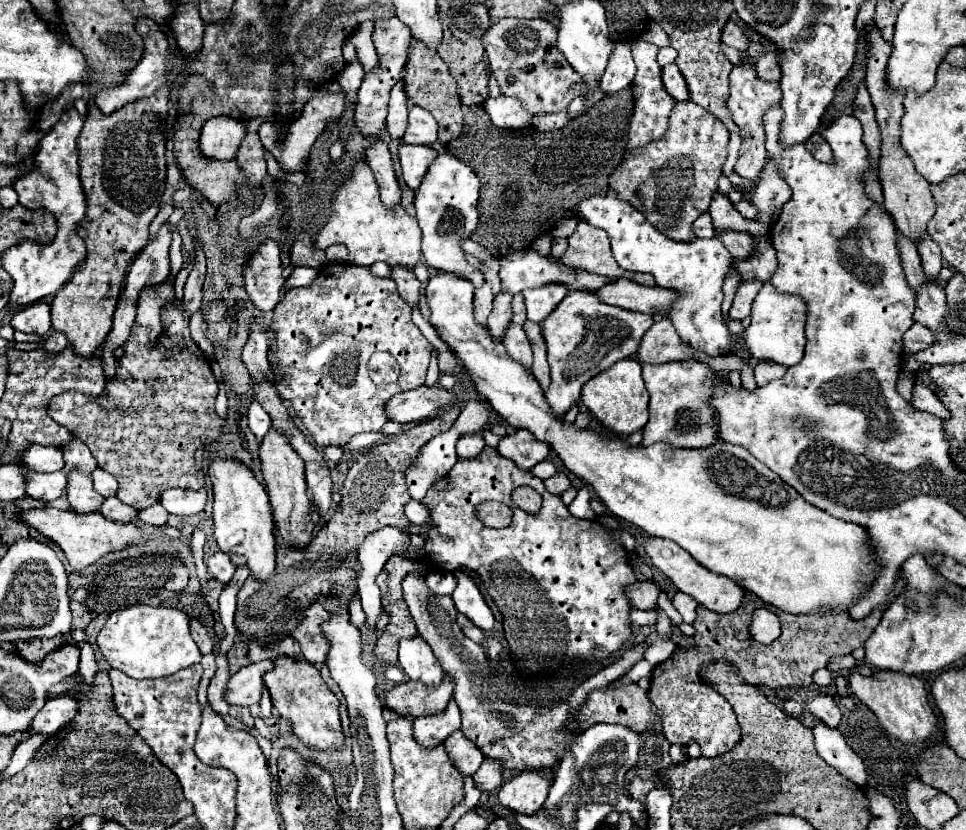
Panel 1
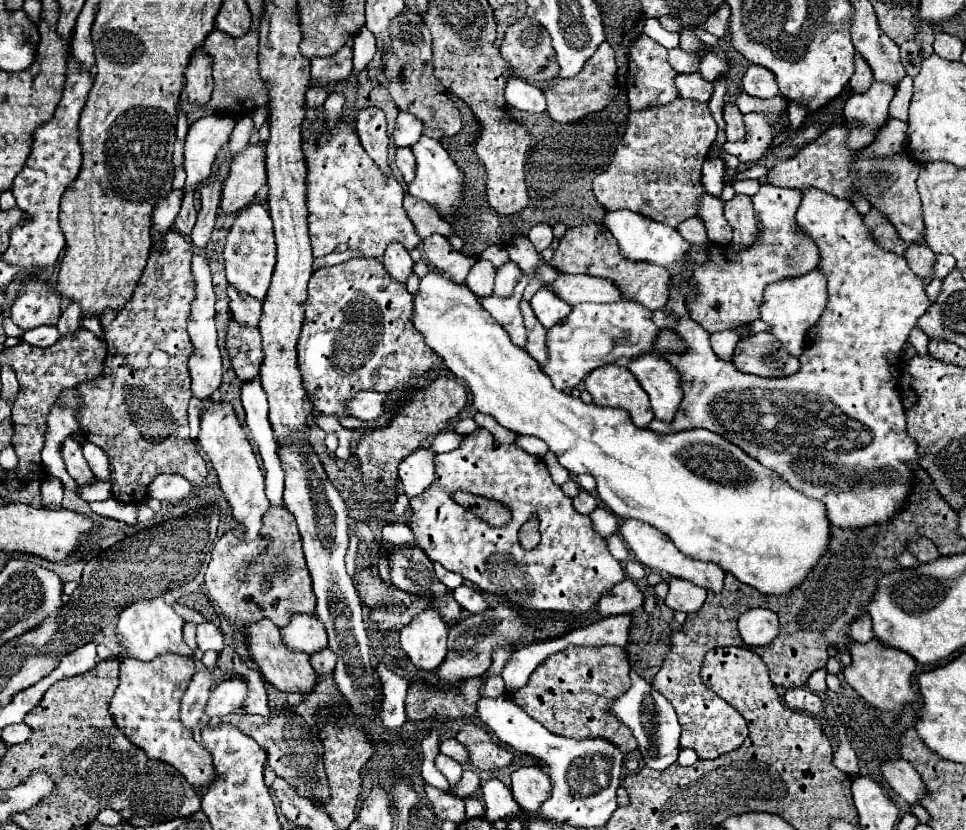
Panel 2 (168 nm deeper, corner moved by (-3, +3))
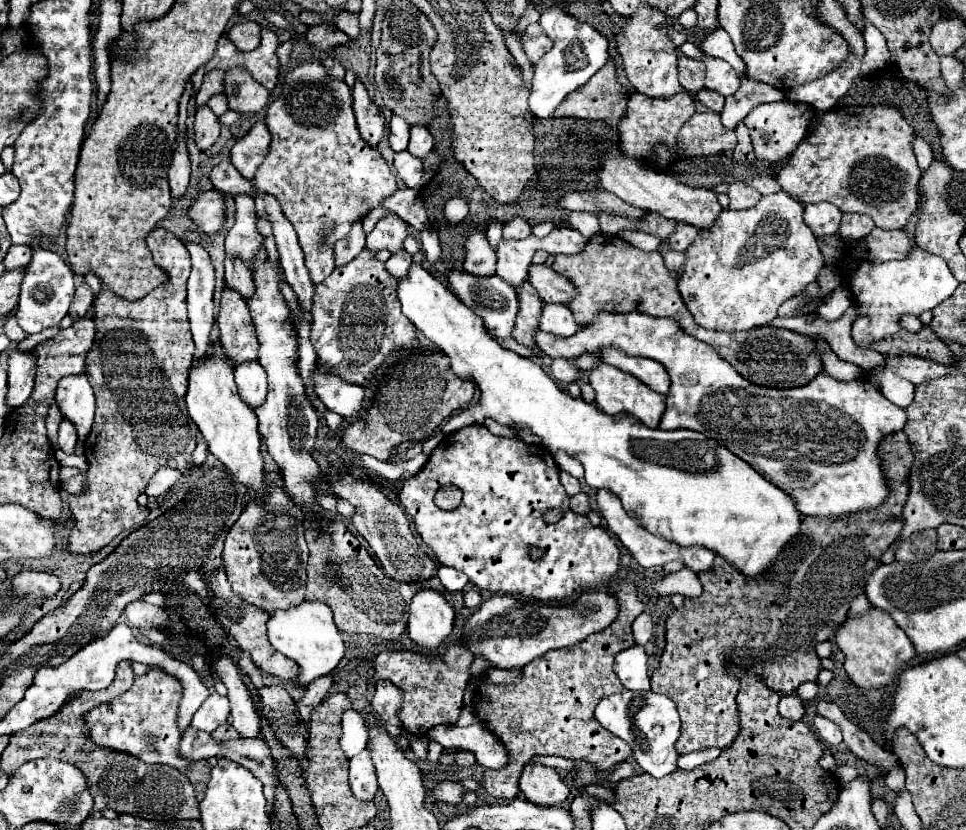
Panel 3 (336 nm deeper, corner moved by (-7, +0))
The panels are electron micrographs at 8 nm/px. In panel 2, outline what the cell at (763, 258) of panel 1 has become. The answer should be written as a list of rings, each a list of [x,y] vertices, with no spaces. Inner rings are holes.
[[[735,195],[725,203],[725,219],[733,229],[733,245],[737,249],[755,243],[757,239],[757,217],[749,195]]]

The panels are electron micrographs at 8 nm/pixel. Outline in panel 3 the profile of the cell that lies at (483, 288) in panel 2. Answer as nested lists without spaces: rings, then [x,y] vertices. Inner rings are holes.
[[[473,232],[469,234],[467,242],[465,242],[465,264],[463,268],[473,274],[473,276],[493,276],[495,274],[495,262],[497,262],[497,254],[495,250],[489,246],[487,238],[481,232]]]

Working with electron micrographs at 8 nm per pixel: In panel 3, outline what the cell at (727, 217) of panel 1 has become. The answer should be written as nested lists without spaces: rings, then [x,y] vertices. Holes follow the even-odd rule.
[[[751,78],[741,80],[741,88],[725,98],[725,108],[721,112],[721,124],[727,130],[733,130],[741,118],[745,118],[755,106],[765,104],[765,102],[775,102],[775,100],[785,100],[785,94],[771,84],[763,84]]]

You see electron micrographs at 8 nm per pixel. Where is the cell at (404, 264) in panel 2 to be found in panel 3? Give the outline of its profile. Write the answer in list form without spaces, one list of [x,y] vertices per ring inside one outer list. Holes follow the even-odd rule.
[[[387,214],[385,218],[381,218],[373,232],[367,234],[367,250],[389,250],[391,254],[397,254],[403,250],[403,242],[407,238],[409,230],[407,230],[407,224],[395,216],[395,214]]]

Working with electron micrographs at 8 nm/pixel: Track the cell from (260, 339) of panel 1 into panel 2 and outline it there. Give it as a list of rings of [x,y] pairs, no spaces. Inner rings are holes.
[[[231,283],[227,285],[227,295],[231,301],[229,303],[231,313],[235,315],[235,319],[239,319],[243,325],[257,327],[263,303],[257,299],[251,299],[249,295],[239,295],[239,291],[235,291],[235,287],[231,287]]]

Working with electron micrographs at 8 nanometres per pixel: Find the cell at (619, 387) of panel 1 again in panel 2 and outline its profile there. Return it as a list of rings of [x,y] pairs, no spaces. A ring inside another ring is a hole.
[[[603,365],[593,369],[585,377],[585,389],[591,393],[593,403],[629,411],[637,427],[647,427],[653,419],[649,395],[627,367]]]

